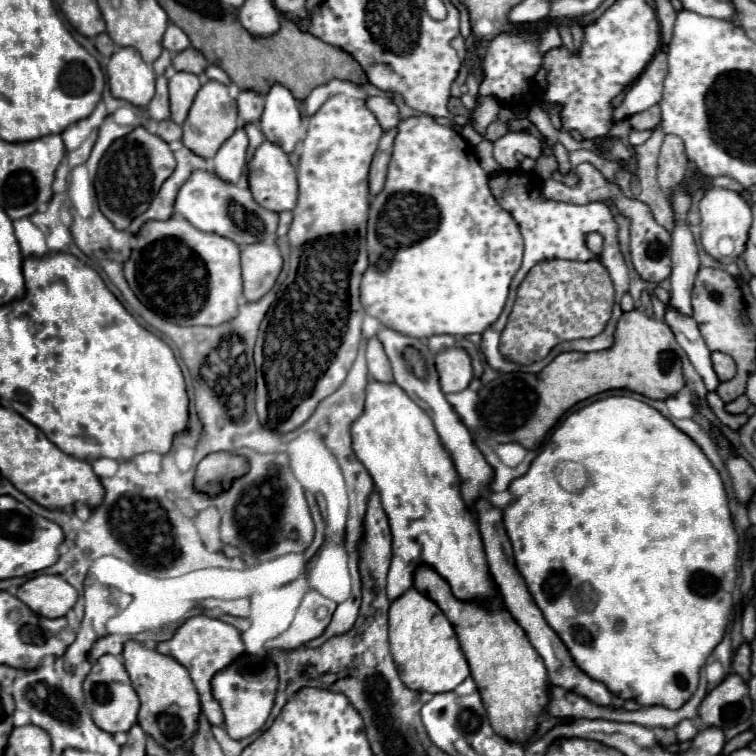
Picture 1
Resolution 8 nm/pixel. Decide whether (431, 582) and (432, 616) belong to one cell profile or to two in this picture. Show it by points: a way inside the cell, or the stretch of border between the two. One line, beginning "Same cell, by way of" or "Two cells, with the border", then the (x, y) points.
Two cells, with the border (413, 587), (440, 607), (444, 616), (448, 618), (453, 629), (456, 631), (457, 641), (460, 645)

